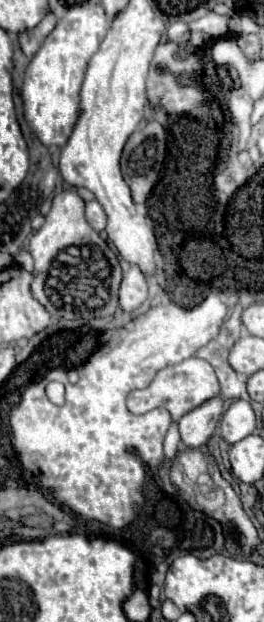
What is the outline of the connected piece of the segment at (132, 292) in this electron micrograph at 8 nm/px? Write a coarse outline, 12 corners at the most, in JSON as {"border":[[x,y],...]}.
{"border":[[139,267],[125,271],[119,305],[135,311],[147,301],[147,279]]}

